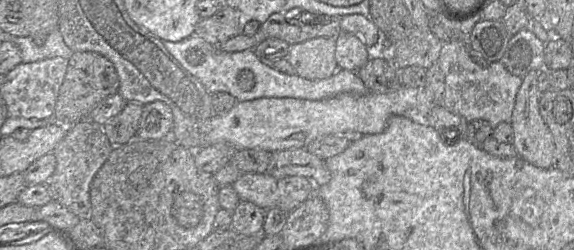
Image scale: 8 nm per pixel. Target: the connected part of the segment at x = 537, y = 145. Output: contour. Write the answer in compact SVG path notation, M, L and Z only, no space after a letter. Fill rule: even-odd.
M532 70L524 75L522 85L517 93L511 118L514 131L513 145L517 151L517 156L536 167L548 169L555 167L555 145L552 133L539 112L539 100L542 93L538 89L538 73L539 70Z

